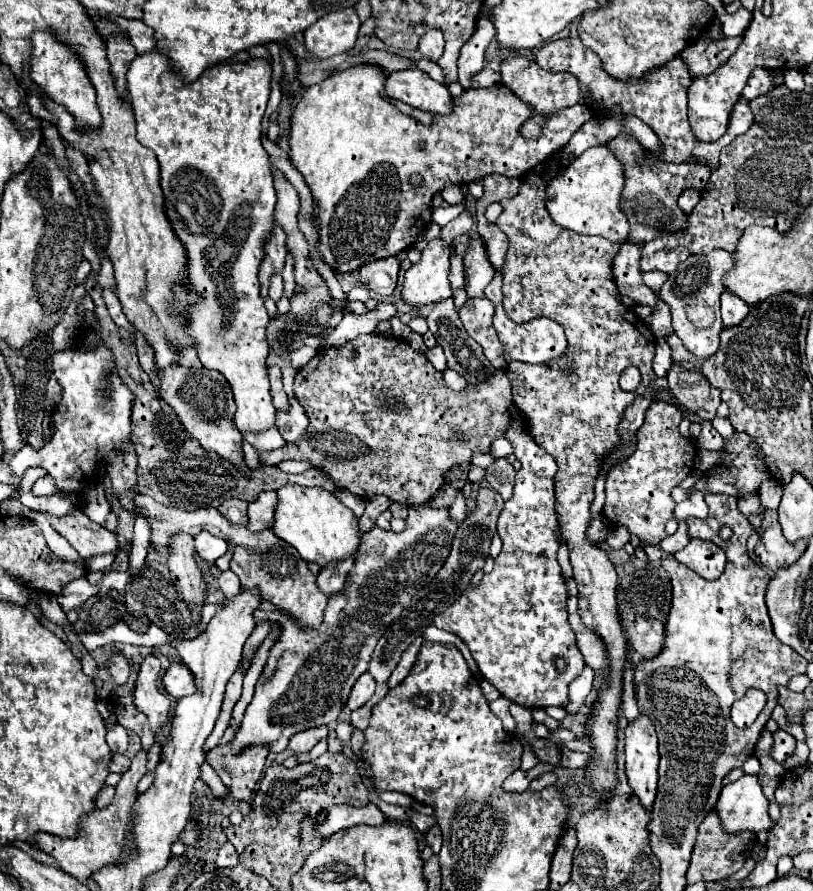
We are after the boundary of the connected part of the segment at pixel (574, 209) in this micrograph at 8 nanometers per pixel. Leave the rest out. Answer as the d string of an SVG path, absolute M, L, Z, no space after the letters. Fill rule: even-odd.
M606 146L586 150L564 174L552 178L546 186L546 208L552 220L572 232L602 236L610 242L628 242L629 222L620 210L620 192L624 186L620 162Z

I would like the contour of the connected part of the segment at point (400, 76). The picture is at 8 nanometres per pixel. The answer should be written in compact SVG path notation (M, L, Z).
M416 66L400 72L390 72L386 76L384 94L390 100L400 100L412 108L432 114L448 114L452 110L452 96L448 88L432 80Z

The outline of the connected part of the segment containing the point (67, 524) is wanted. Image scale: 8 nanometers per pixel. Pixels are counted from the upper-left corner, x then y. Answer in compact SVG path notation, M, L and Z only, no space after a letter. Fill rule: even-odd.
M78 508L68 512L64 518L52 518L48 514L46 514L46 518L52 524L52 528L58 534L62 534L84 560L88 560L96 554L116 552L116 548L118 548L114 534L108 532L106 528L102 528L100 524L92 522Z

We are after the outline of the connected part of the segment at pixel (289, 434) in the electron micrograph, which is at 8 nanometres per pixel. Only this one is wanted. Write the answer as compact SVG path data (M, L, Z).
M288 398L290 408L276 412L276 428L284 436L286 442L294 442L300 438L308 426L308 418L304 414L304 408L296 398Z

